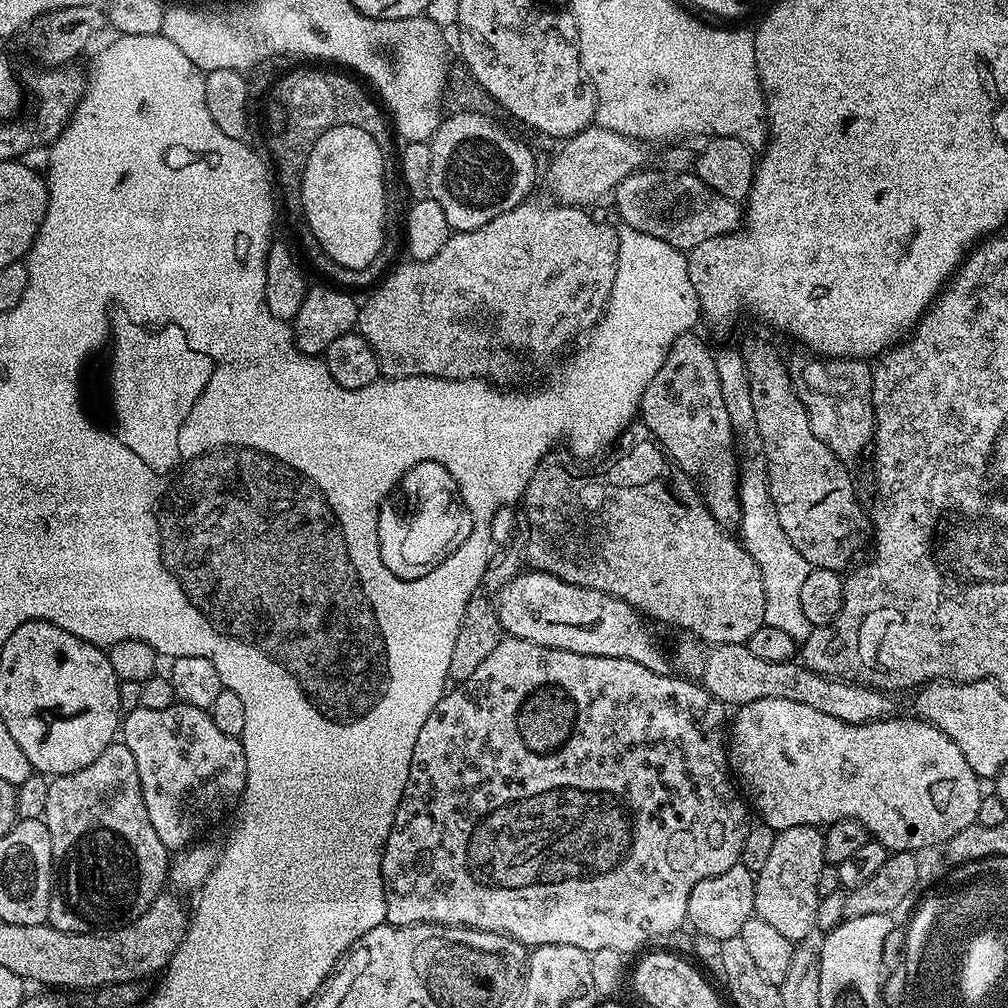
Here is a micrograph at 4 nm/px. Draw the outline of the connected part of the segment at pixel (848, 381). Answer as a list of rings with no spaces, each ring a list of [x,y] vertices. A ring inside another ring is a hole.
[[[804,350],[801,351],[801,356],[788,356],[786,363],[788,366],[788,373],[792,379],[792,384],[796,388],[796,393],[798,398],[802,402],[802,406],[807,408],[808,417],[810,418],[810,430],[814,430],[814,434],[817,438],[821,440],[827,448],[833,452],[839,460],[845,462],[851,462],[851,460],[856,460],[860,455],[867,453],[869,451],[872,435],[876,433],[876,408],[872,405],[872,368],[869,367],[863,359],[860,358],[825,358],[819,354],[813,354],[811,351]]]

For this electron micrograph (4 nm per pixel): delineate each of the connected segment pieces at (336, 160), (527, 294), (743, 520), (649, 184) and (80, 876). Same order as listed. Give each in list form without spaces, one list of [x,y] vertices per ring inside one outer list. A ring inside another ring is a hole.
[[[334,126],[326,130],[310,152],[301,182],[299,207],[304,207],[307,231],[314,234],[320,249],[347,268],[368,269],[384,244],[385,156],[358,126]]]
[[[529,198],[524,201],[524,203],[514,206],[514,210],[506,210],[506,214],[498,214],[498,218],[494,218],[490,222],[486,222],[486,226],[482,226],[478,230],[470,230],[469,232],[452,232],[449,235],[446,246],[442,246],[442,250],[438,250],[438,254],[434,254],[434,258],[429,260],[412,260],[407,262],[408,264],[401,263],[399,266],[393,267],[391,271],[387,273],[375,285],[376,293],[369,298],[368,301],[363,301],[362,307],[358,312],[358,331],[361,336],[364,336],[370,342],[370,346],[374,350],[374,354],[378,358],[380,363],[380,374],[381,377],[391,378],[397,380],[403,376],[437,376],[443,380],[487,380],[497,386],[516,386],[520,379],[523,376],[528,376],[531,374],[535,368],[540,368],[543,366],[547,360],[552,360],[568,343],[571,342],[575,336],[583,337],[585,334],[592,331],[596,327],[598,321],[600,321],[601,316],[604,315],[605,308],[608,307],[608,299],[612,293],[612,287],[614,286],[614,278],[616,277],[616,263],[620,257],[622,251],[622,240],[618,235],[618,232],[615,232],[608,224],[603,224],[600,220],[595,220],[591,216],[591,211],[585,210],[583,207],[565,207],[565,206],[553,206],[554,208],[547,208],[544,204],[535,204],[535,199]]]
[[[732,348],[715,353],[718,366],[718,382],[722,382],[722,402],[726,402],[726,414],[730,414],[733,433],[738,437],[738,471],[740,473],[740,523],[738,539],[744,549],[758,562],[764,591],[764,623],[790,634],[803,642],[812,633],[810,618],[802,610],[802,585],[812,565],[794,550],[794,542],[786,538],[782,522],[778,522],[778,510],[771,504],[768,493],[768,463],[764,461],[764,443],[754,422],[754,402],[750,398],[750,378],[743,355]]]
[[[659,168],[643,169],[635,172],[634,175],[628,175],[619,183],[614,191],[615,198],[616,206],[624,220],[623,223],[627,227],[636,229],[640,233],[650,234],[651,237],[658,238],[683,252],[691,251],[694,246],[712,237],[731,235],[739,229],[742,222],[742,210],[739,203],[711,190],[692,172],[674,174],[672,171],[662,171]]]
[[[113,742],[82,770],[57,776],[49,783],[43,822],[50,830],[55,883],[47,923],[63,932],[106,932],[138,918],[169,883],[170,849],[162,846],[142,798],[138,766],[123,742]]]

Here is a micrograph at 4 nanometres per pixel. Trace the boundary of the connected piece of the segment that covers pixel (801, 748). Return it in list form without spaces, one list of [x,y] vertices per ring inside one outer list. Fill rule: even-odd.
[[[762,698],[758,702],[741,704],[735,709],[736,721],[730,724],[730,768],[738,777],[739,783],[748,787],[747,799],[763,823],[774,829],[789,828],[790,826],[827,826],[839,820],[857,820],[866,826],[869,837],[886,846],[889,853],[910,852],[919,853],[919,848],[928,848],[932,843],[943,845],[954,834],[966,830],[966,826],[976,823],[978,802],[982,795],[981,777],[962,758],[962,750],[942,730],[938,730],[927,720],[913,718],[911,715],[893,715],[886,720],[871,720],[869,724],[851,724],[838,718],[830,718],[830,714],[822,714],[822,710],[814,710],[810,706],[802,706],[802,702],[790,702],[786,698]]]

